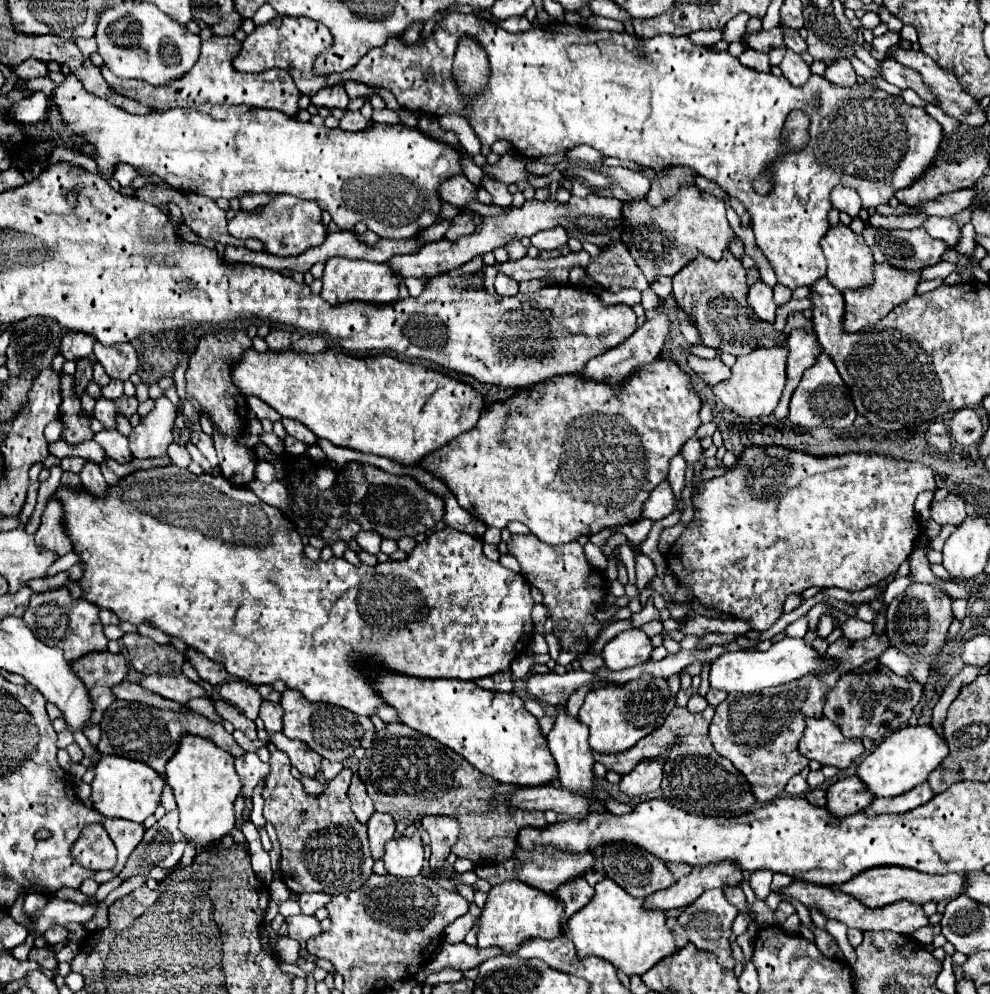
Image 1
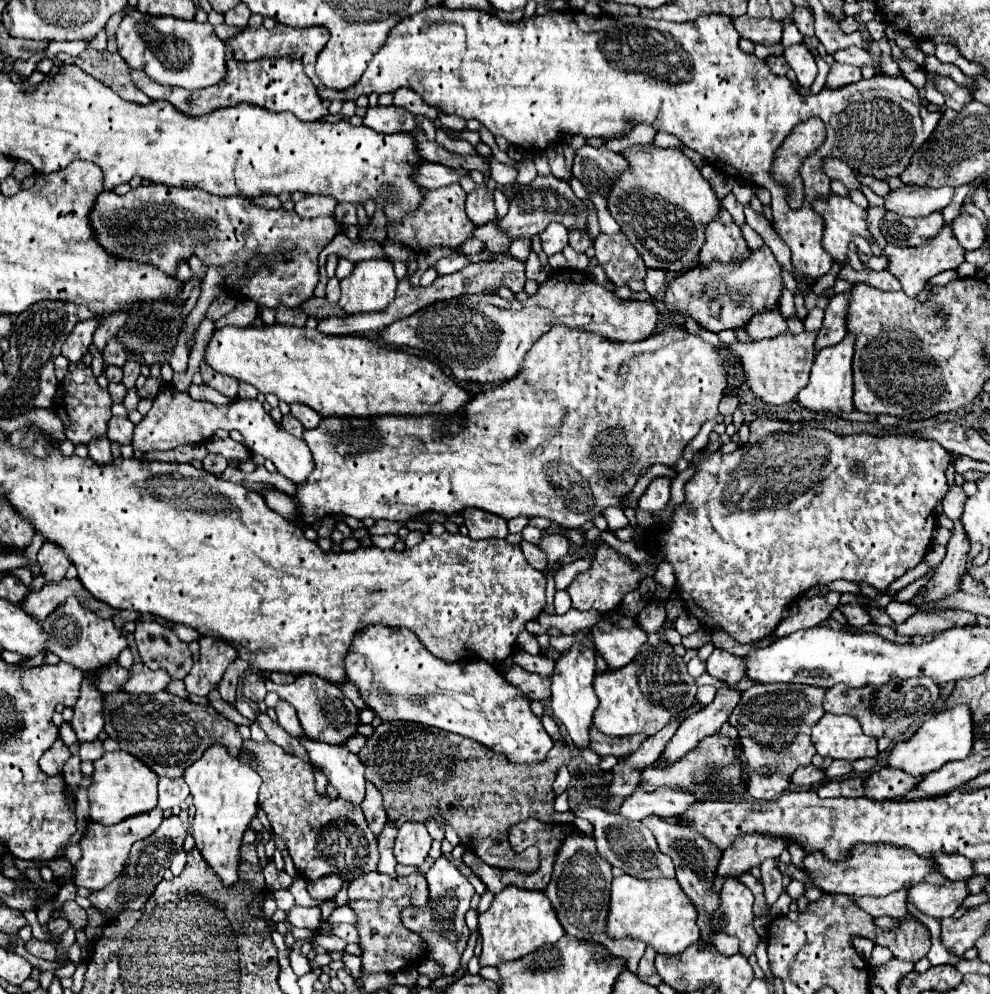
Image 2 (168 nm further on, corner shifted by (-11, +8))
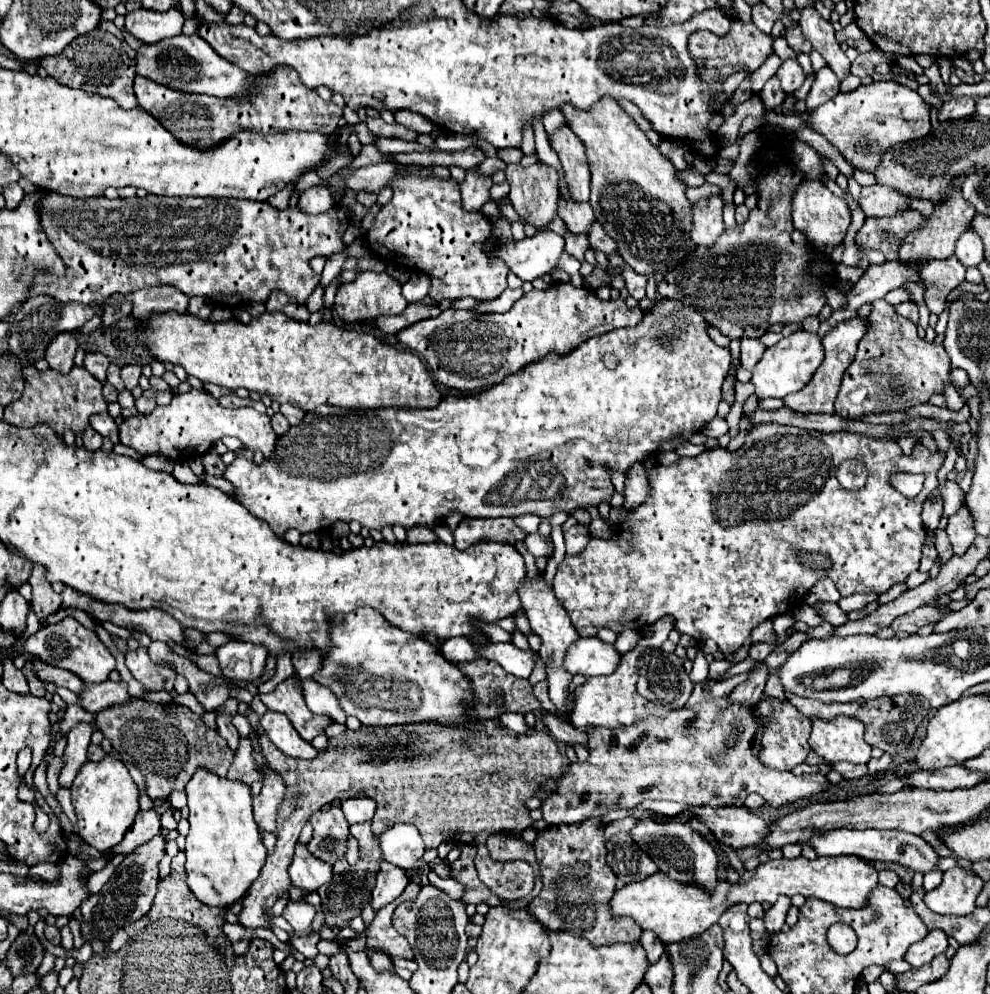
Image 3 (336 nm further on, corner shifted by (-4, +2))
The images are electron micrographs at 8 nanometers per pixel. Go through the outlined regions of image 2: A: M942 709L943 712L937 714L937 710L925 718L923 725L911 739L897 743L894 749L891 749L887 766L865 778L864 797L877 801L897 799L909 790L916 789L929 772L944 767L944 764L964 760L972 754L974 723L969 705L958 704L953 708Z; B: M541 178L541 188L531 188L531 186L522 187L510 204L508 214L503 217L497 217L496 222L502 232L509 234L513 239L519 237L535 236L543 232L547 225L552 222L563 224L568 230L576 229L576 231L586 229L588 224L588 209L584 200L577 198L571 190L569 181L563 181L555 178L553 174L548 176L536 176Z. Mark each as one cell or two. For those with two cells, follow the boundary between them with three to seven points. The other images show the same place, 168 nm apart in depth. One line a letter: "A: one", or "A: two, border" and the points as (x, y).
A: two, border (887, 766), (899, 767), (912, 775), (920, 775), (922, 777)
B: one

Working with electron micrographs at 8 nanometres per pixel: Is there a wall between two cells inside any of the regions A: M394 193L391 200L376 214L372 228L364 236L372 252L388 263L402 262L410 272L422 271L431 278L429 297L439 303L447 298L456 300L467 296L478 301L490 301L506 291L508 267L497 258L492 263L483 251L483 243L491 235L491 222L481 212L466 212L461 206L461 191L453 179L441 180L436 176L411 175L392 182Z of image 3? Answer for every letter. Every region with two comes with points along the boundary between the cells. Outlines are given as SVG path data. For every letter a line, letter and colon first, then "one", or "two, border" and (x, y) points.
A: one

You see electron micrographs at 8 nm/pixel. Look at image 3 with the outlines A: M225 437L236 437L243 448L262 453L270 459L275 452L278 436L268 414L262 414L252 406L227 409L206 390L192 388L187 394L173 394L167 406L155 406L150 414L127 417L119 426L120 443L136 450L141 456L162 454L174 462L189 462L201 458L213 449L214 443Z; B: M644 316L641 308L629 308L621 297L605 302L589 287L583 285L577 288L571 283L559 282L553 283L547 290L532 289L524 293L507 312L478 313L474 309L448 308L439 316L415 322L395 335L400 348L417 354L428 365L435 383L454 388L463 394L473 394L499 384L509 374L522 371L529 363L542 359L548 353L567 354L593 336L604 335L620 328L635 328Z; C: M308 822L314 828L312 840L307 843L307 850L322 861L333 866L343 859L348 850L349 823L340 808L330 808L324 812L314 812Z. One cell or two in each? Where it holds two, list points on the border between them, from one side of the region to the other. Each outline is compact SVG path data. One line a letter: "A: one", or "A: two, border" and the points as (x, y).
A: one
B: one
C: one

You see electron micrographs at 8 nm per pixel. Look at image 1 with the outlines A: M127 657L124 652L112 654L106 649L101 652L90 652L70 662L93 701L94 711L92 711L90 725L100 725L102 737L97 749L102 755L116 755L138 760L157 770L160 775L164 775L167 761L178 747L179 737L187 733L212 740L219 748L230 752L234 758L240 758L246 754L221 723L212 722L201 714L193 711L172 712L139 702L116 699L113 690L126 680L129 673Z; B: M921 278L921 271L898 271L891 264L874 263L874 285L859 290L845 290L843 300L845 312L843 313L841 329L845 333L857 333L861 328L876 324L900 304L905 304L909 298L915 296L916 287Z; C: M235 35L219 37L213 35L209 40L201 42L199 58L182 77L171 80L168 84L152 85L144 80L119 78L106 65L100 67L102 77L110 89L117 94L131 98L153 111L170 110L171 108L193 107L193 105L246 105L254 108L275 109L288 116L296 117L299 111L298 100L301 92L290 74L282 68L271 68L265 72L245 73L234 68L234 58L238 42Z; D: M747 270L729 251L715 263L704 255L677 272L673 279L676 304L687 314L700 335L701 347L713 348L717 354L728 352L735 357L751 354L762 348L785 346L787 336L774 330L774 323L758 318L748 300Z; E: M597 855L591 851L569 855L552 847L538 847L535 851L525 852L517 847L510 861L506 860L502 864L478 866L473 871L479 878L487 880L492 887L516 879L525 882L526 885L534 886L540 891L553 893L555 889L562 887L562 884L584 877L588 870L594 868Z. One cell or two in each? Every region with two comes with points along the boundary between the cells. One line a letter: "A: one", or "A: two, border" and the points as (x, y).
A: two, border (116, 699), (103, 712), (99, 723)
B: one
C: one
D: one
E: one

